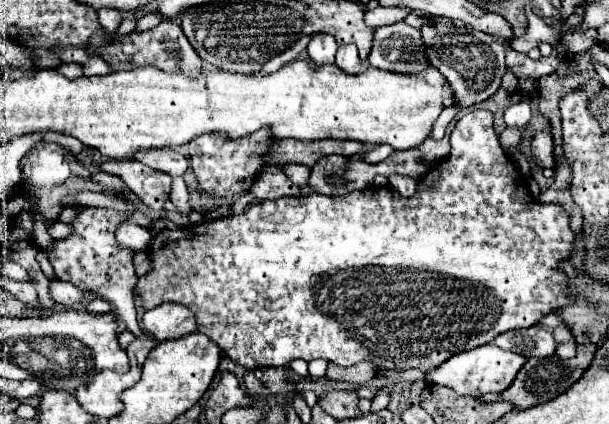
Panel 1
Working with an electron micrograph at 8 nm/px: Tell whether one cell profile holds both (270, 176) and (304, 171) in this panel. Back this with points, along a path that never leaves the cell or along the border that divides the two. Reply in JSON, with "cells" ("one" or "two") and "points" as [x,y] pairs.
{"cells":"two","points":[[282,167],[286,176],[301,190],[300,194],[295,196]]}

